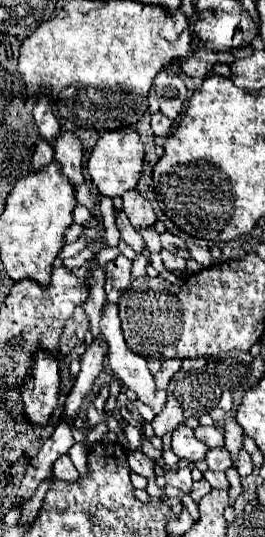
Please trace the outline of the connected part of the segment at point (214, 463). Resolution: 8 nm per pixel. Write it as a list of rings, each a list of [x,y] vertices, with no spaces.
[[[222,446],[222,448],[210,448],[208,454],[206,454],[206,464],[210,470],[220,470],[220,472],[226,472],[230,466],[232,466],[232,460],[230,460],[230,452]]]

